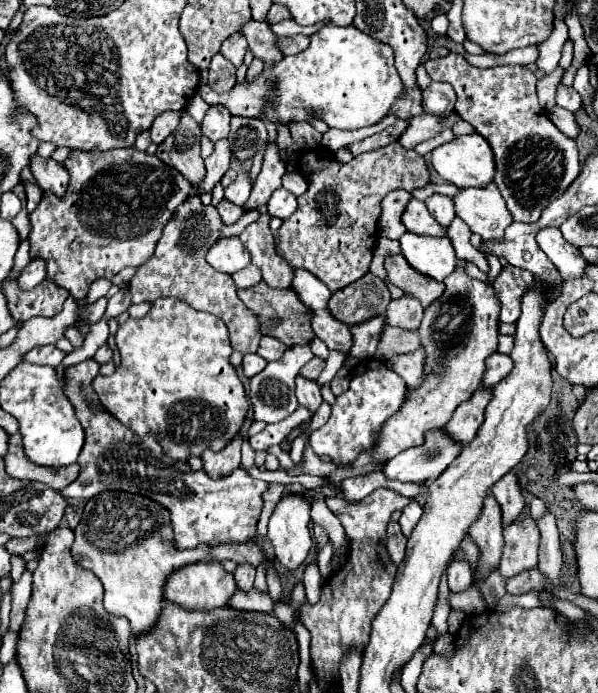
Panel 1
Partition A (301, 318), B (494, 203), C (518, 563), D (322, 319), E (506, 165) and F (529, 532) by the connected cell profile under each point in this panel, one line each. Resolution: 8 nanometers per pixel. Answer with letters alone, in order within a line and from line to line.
A
B
C F
D
E

